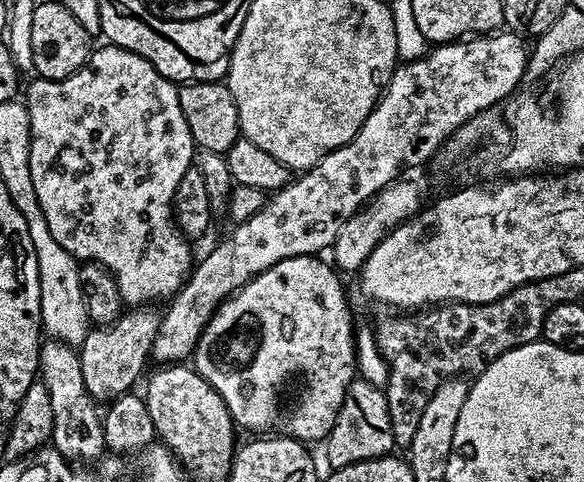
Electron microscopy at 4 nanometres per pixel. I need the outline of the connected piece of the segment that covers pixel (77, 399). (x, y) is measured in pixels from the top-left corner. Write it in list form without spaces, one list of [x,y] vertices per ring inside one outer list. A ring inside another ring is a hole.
[[[53,339],[41,343],[38,376],[44,382],[46,390],[50,390],[50,407],[54,409],[51,447],[60,451],[64,459],[69,462],[84,462],[80,460],[99,461],[106,452],[104,447],[104,422],[101,409],[96,409],[99,408],[97,401],[93,400],[92,395],[86,390],[86,382],[82,382],[82,366],[80,365],[77,349]]]

